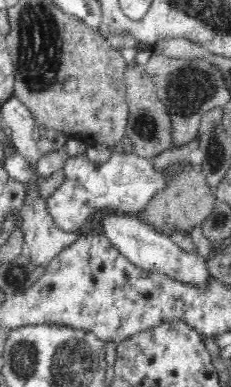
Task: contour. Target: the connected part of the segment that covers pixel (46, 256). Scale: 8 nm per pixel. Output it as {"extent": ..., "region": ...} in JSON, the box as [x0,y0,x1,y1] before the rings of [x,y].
{"extent":[19,179,80,265],"region":[[[30,179],[25,185],[26,194],[20,205],[19,227],[32,263],[47,265],[64,248],[76,243],[80,236],[63,232],[56,226],[48,212],[48,198],[40,193],[40,180]]]}

